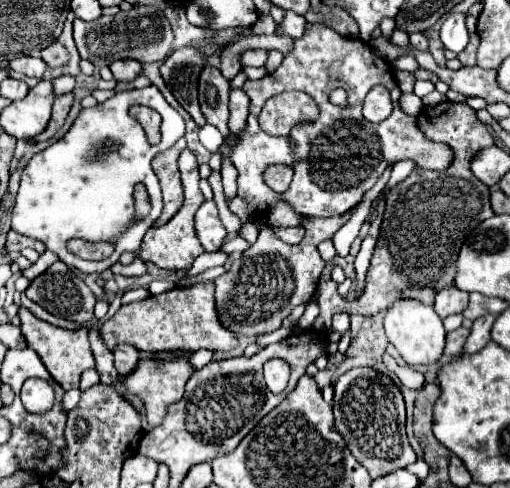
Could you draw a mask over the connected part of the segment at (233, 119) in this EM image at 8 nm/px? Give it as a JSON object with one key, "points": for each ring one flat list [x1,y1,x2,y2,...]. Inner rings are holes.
{"points":[[230,88,230,134,236,136,240,128,244,128,244,120,248,116,248,96,242,88]]}

